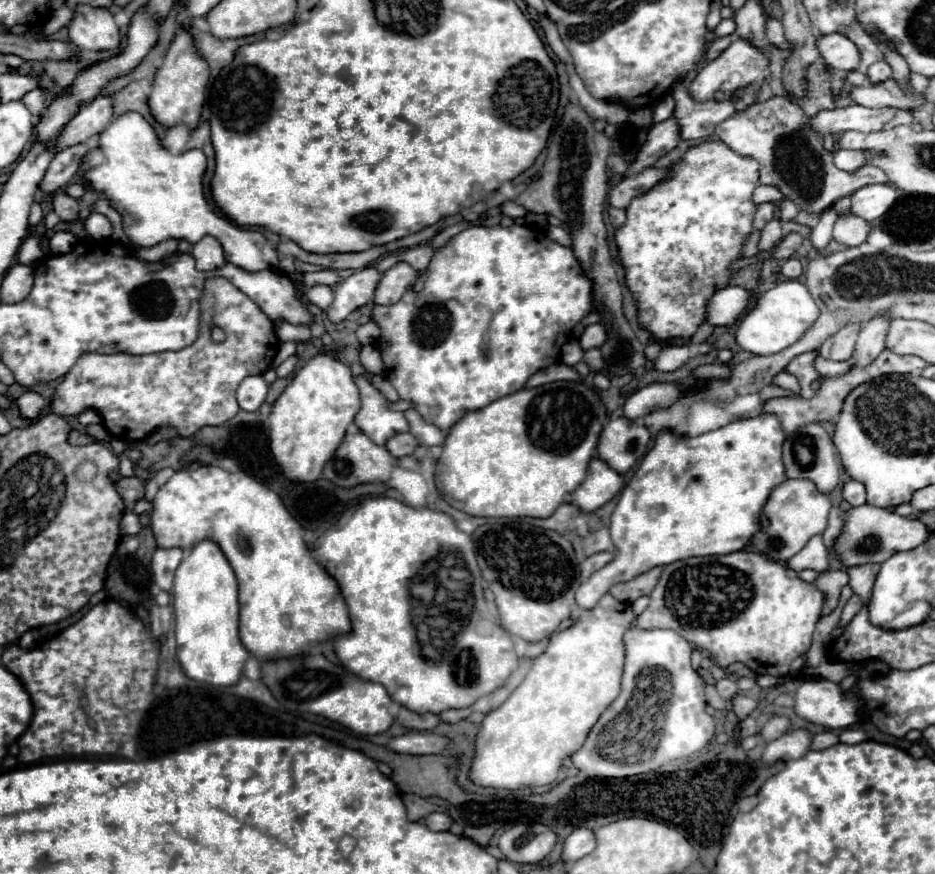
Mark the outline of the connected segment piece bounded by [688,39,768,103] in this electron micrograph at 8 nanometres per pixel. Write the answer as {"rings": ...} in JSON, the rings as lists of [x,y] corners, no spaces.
{"rings":[[[734,39],[732,45],[728,49],[724,49],[718,59],[706,63],[696,73],[696,77],[692,79],[692,83],[688,87],[688,93],[692,95],[692,99],[696,99],[700,103],[706,103],[706,101],[714,99],[714,95],[718,91],[722,91],[722,93],[732,91],[734,93],[738,89],[744,89],[744,87],[752,85],[752,83],[760,83],[766,77],[766,67],[768,67],[768,53],[766,51],[760,51],[760,49],[752,47],[744,39]]]}

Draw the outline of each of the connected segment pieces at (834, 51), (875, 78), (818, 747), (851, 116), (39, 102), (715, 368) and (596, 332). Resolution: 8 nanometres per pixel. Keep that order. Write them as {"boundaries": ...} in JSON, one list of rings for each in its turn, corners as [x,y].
{"boundaries":[[[[832,33],[832,35],[824,35],[818,41],[818,51],[822,55],[822,59],[826,61],[828,67],[832,67],[834,71],[854,71],[860,67],[860,51],[858,47],[844,35],[840,33]]],[[[878,61],[878,63],[874,63],[874,65],[870,65],[870,67],[866,69],[866,75],[868,75],[868,81],[870,81],[872,85],[882,83],[884,79],[890,79],[890,65],[884,63],[884,61]]],[[[824,731],[824,733],[818,733],[818,735],[812,735],[812,743],[810,743],[810,749],[814,751],[822,751],[822,749],[828,749],[832,745],[838,743],[838,735],[834,731]]],[[[862,105],[852,107],[836,107],[832,111],[822,111],[816,117],[810,119],[812,127],[820,133],[844,133],[844,131],[862,131],[862,133],[874,133],[874,131],[886,131],[896,125],[912,125],[908,111],[898,109],[868,109]]],[[[32,89],[24,95],[22,103],[28,107],[28,111],[32,115],[40,115],[44,109],[44,99],[46,99],[46,91],[44,89]]],[[[710,364],[696,368],[690,375],[696,378],[718,378],[722,380],[727,380],[731,376],[731,371],[728,366],[722,364]]],[[[596,323],[596,325],[588,325],[584,329],[578,343],[580,343],[582,351],[588,351],[588,349],[594,349],[594,347],[600,347],[604,343],[604,339],[606,339],[606,331],[604,331],[602,325]]]]}

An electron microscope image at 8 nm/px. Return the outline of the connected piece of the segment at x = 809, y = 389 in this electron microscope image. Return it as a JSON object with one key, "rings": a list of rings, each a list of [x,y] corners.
{"rings":[[[810,351],[810,353],[798,355],[798,357],[794,357],[794,359],[786,365],[786,369],[784,369],[786,373],[797,377],[800,385],[800,395],[803,398],[814,396],[812,384],[820,378],[820,373],[818,373],[818,371],[814,369],[814,365],[812,365],[812,361],[814,361],[816,355],[818,355],[818,351]]]}

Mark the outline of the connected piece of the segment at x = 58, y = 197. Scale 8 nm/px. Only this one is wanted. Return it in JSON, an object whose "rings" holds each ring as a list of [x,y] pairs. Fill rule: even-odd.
{"rings":[[[62,191],[54,195],[54,211],[60,217],[60,221],[64,221],[64,223],[74,223],[74,221],[80,219],[78,201],[68,197],[68,195],[64,195]]]}

